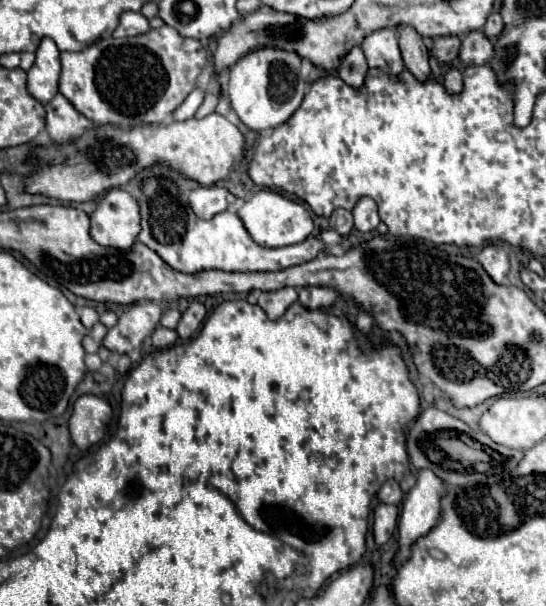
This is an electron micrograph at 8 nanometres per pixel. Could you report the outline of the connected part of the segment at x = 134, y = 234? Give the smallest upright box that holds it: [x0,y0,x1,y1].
[90,188,140,250]

